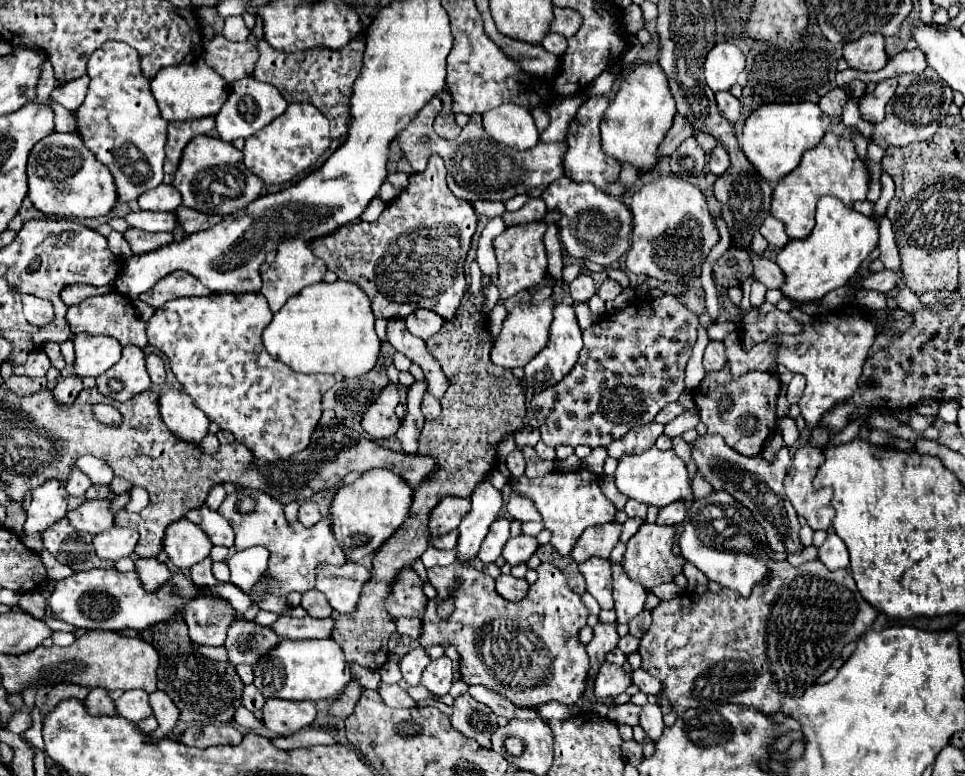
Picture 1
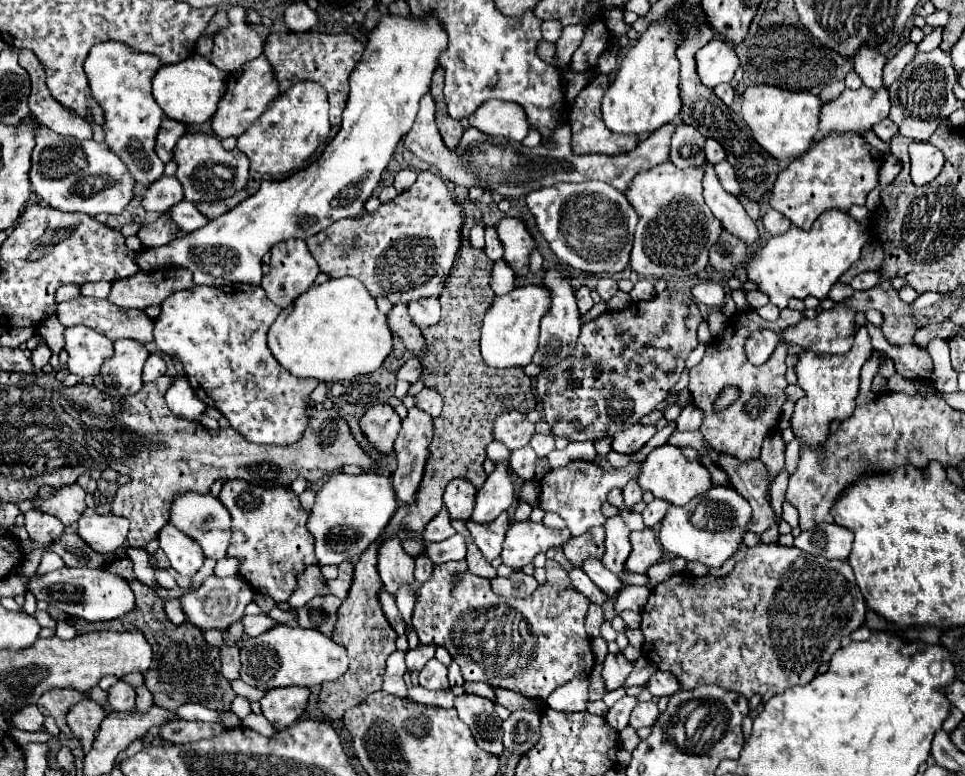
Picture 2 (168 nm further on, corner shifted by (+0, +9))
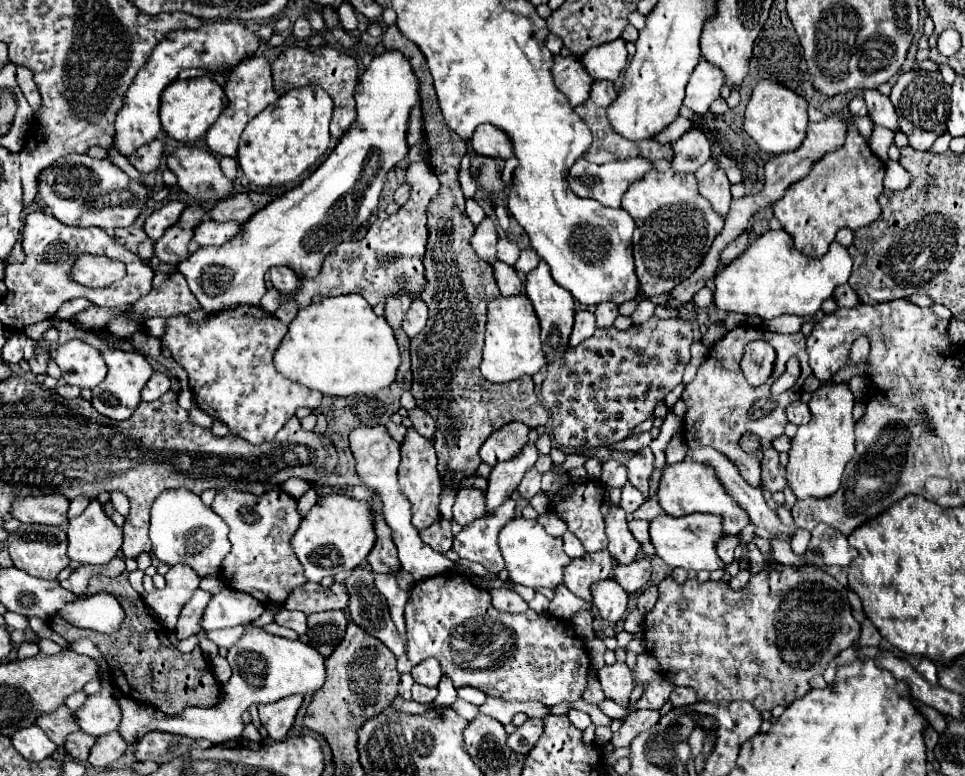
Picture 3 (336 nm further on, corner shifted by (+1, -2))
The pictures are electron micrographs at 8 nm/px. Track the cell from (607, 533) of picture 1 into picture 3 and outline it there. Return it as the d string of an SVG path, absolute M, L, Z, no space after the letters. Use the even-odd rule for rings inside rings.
M608 550L588 552L580 558L574 558L568 568L564 568L564 586L584 600L592 600L590 584L610 576L612 558Z

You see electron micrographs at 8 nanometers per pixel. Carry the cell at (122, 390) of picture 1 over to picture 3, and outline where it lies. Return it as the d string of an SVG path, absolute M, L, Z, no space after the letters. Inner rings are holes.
M100 348L100 352L108 364L108 376L92 390L92 404L100 414L108 418L126 420L128 416L132 416L132 412L140 402L140 390L148 382L152 366L140 352L118 352L118 350L112 352L108 348Z

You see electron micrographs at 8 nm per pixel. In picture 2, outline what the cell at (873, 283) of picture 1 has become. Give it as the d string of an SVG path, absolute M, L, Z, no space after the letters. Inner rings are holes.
M867 271L867 273L859 273L853 281L851 281L851 287L853 291L867 291L867 289L873 289L873 285L879 283L879 273L877 271Z

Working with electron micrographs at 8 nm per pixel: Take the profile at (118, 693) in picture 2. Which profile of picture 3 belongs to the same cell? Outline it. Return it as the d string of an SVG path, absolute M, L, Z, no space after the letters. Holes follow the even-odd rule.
M107 672L101 675L102 690L94 696L88 696L84 706L74 714L80 728L92 736L102 736L118 728L120 724L120 706L110 694L111 685Z

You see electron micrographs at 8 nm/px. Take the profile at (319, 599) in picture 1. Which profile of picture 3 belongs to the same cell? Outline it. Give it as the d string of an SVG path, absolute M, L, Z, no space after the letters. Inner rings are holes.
M342 610L318 612L308 616L308 638L324 658L328 658L334 646L340 644L344 632L346 632L346 616Z

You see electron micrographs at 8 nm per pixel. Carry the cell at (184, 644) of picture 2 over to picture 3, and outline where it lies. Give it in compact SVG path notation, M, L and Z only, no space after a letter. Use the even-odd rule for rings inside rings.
M122 572L116 578L106 578L106 576L94 576L88 586L88 594L96 594L100 590L112 592L124 606L126 618L120 626L118 632L114 634L98 634L92 630L78 630L74 626L68 626L62 618L52 618L48 620L50 628L58 632L62 638L68 642L80 640L80 638L90 638L96 648L106 654L106 658L112 658L112 678L114 686L130 696L136 702L154 706L162 712L176 714L188 706L202 706L202 708L212 708L218 704L220 696L220 684L216 682L214 674L210 672L210 664L204 658L200 646L196 646L192 652L182 654L164 632L158 632L160 622L148 612L142 596L130 586L128 582L128 572ZM118 670L124 674L124 680L118 680Z

